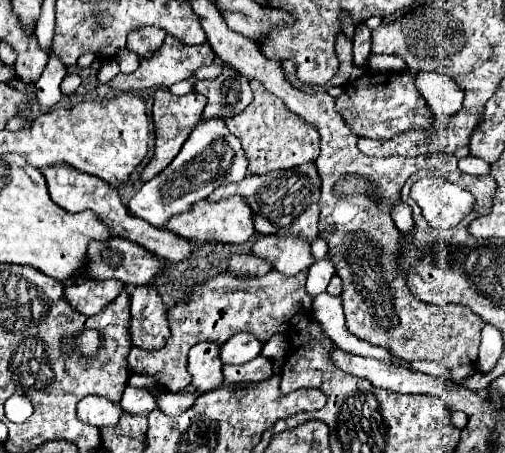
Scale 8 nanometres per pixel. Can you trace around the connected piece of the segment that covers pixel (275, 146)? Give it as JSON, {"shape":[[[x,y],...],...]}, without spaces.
{"shape":[[[251,81],[253,103],[239,115],[225,121],[227,129],[241,141],[243,151],[249,155],[249,173],[269,173],[275,169],[291,169],[307,161],[315,161],[319,155],[317,127],[305,123],[297,113],[289,111],[281,99],[265,89],[263,83]]]}

